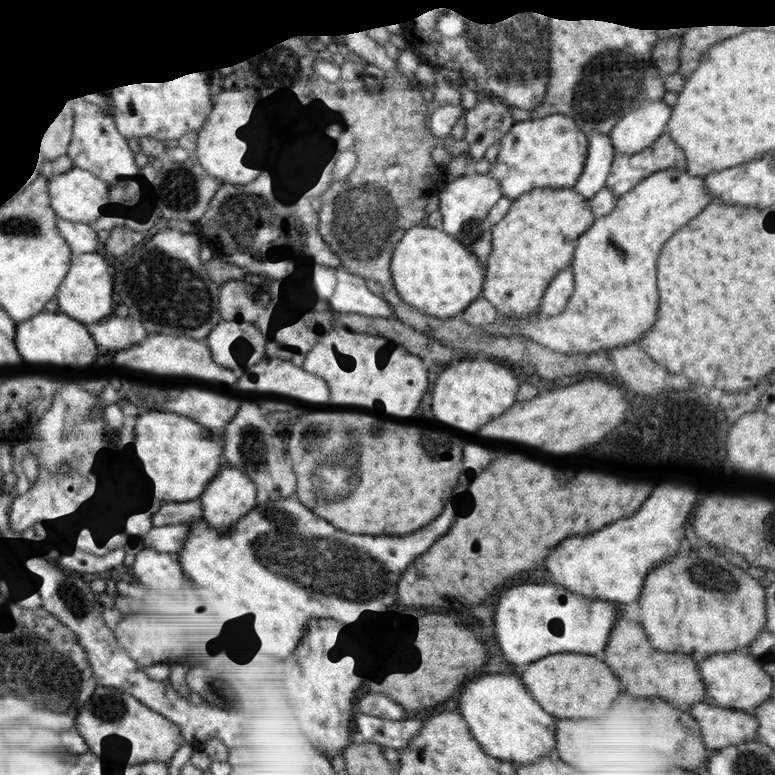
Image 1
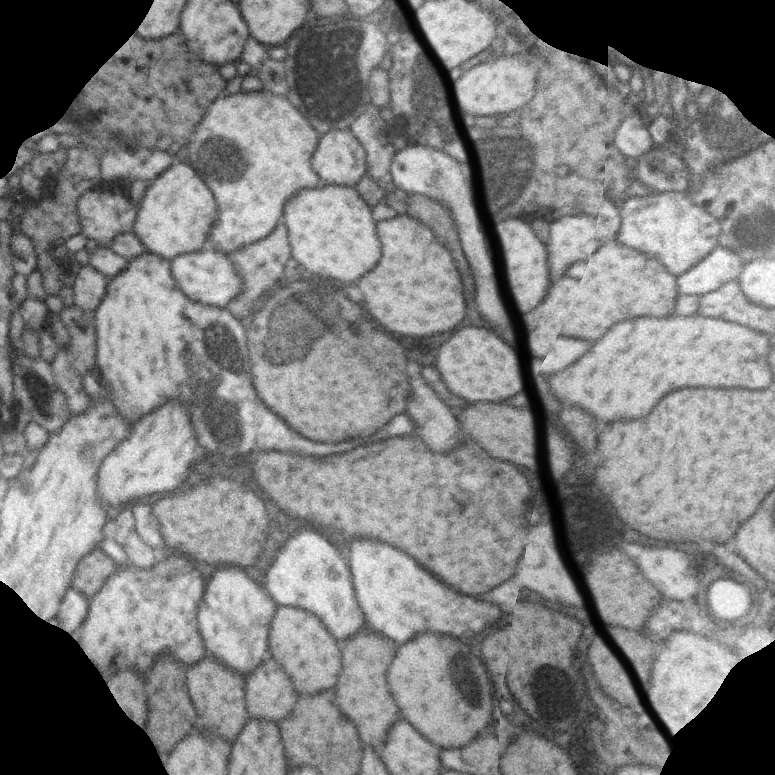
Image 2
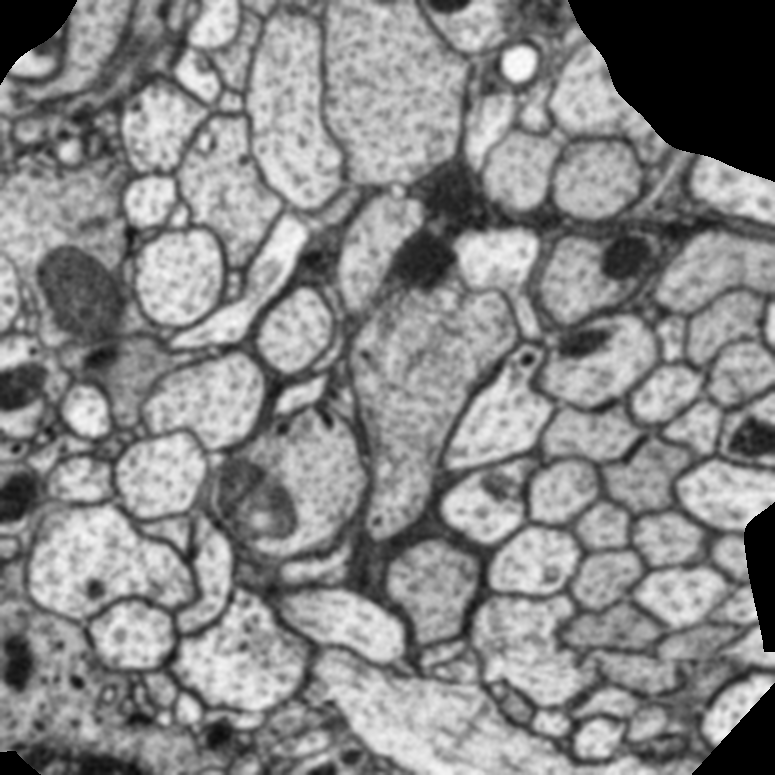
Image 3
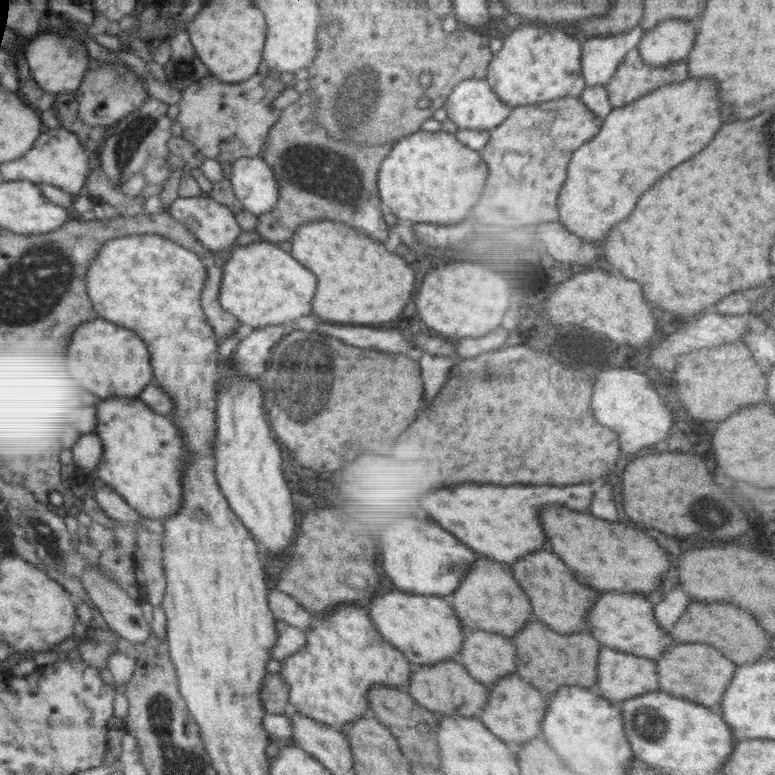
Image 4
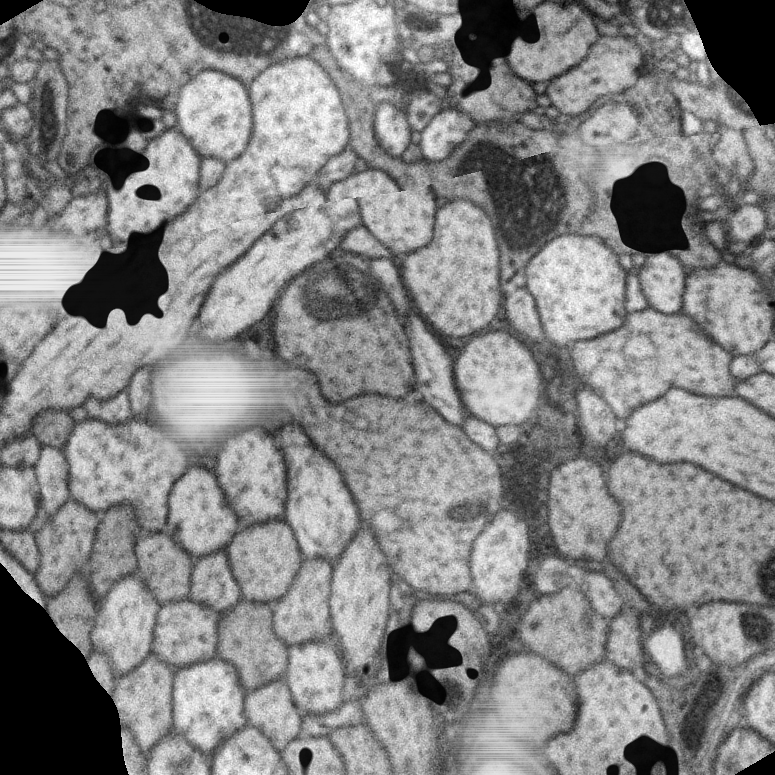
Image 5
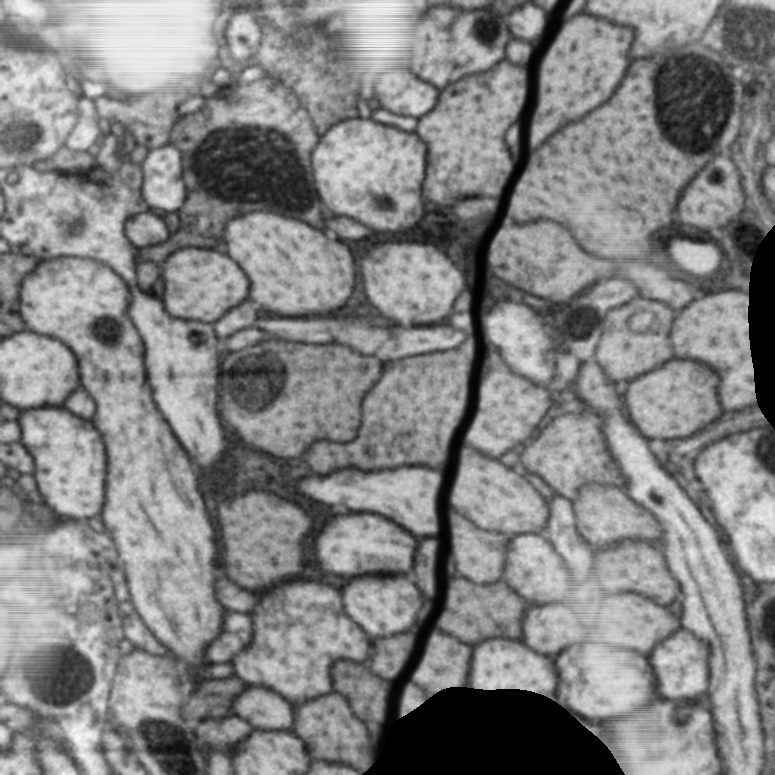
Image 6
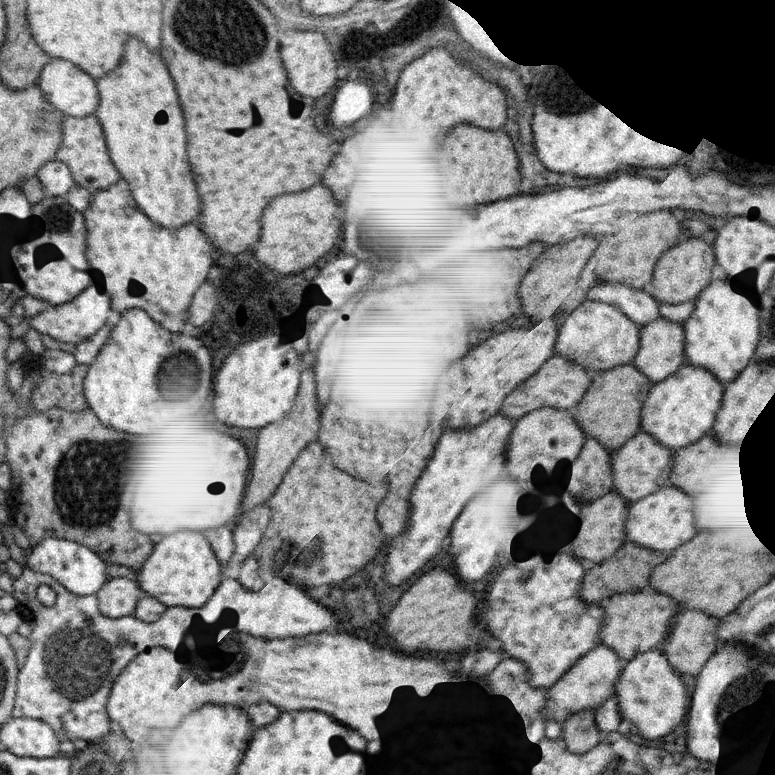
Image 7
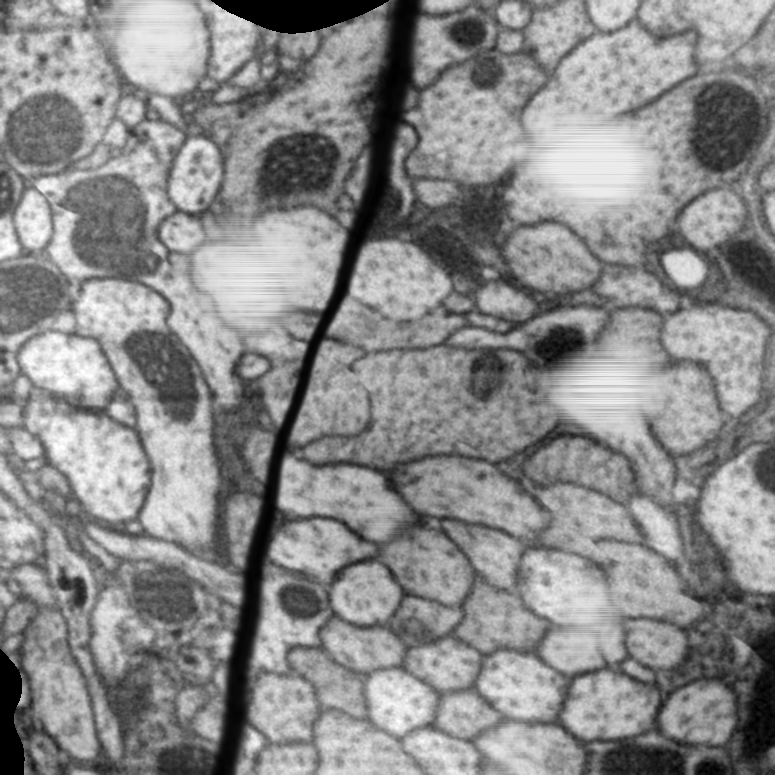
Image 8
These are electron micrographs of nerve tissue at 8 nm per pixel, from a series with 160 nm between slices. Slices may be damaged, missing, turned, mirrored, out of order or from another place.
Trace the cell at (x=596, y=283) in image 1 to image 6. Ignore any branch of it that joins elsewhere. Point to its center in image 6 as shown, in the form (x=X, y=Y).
(x=574, y=71)

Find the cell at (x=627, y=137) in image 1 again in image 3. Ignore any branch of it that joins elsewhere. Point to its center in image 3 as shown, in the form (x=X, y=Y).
(x=219, y=23)

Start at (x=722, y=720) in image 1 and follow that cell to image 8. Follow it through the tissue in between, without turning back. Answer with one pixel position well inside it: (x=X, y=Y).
(x=571, y=651)

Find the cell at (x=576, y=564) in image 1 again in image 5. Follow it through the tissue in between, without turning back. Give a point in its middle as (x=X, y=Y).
(x=319, y=508)

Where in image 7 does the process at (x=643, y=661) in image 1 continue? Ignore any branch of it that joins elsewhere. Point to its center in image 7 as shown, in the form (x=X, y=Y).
(x=559, y=383)

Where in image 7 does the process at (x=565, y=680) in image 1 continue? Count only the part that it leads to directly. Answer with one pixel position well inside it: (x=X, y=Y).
(x=541, y=445)

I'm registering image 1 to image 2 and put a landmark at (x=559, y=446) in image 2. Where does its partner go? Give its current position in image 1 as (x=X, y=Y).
(x=619, y=377)

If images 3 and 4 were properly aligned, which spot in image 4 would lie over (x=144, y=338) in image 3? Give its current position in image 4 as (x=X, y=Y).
(x=361, y=192)

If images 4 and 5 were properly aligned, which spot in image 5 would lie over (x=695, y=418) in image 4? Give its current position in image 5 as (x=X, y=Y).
(x=524, y=640)

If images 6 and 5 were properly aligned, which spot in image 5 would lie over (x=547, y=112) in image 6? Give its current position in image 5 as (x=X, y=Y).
(x=725, y=452)

